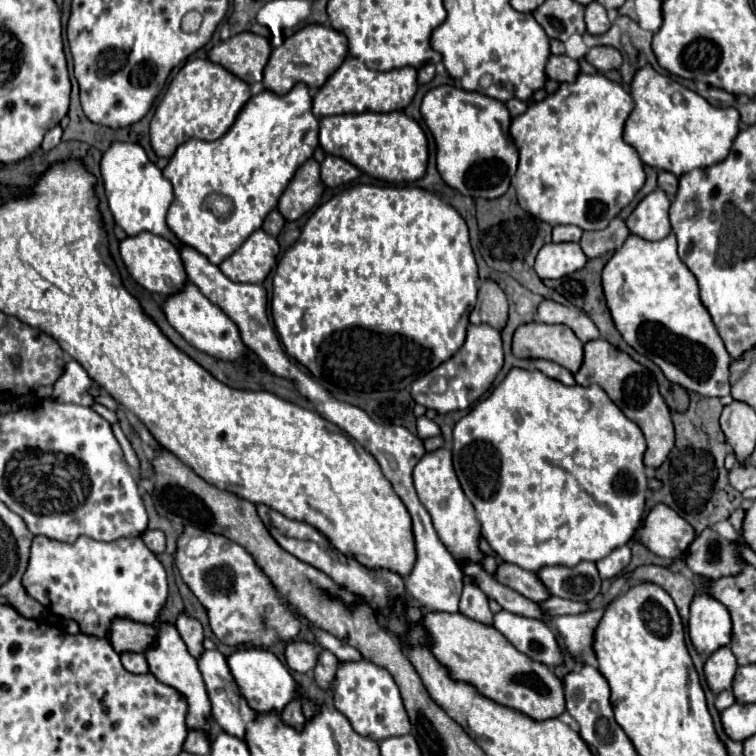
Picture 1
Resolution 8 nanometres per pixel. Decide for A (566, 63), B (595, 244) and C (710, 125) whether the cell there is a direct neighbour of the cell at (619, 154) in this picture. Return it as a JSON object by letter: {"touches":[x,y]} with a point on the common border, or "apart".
{"A":{"touches":[570,82]},"B":{"touches":[601,228]},"C":{"touches":[624,124]}}

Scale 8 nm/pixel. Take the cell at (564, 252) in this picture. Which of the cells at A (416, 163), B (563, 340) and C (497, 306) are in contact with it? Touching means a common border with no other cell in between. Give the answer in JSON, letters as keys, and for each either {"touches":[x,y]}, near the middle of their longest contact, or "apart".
{"A":"apart","B":"apart","C":"apart"}

